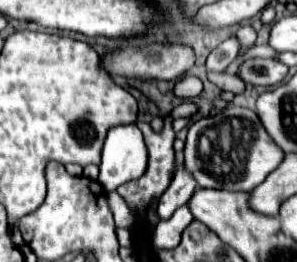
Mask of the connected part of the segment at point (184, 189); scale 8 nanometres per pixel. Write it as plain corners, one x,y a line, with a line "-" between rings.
179,166
171,184
169,184
169,188
159,198
157,216
161,220
169,220
173,216
173,212
191,198
195,188
197,188
197,182
191,178
191,174
183,166

